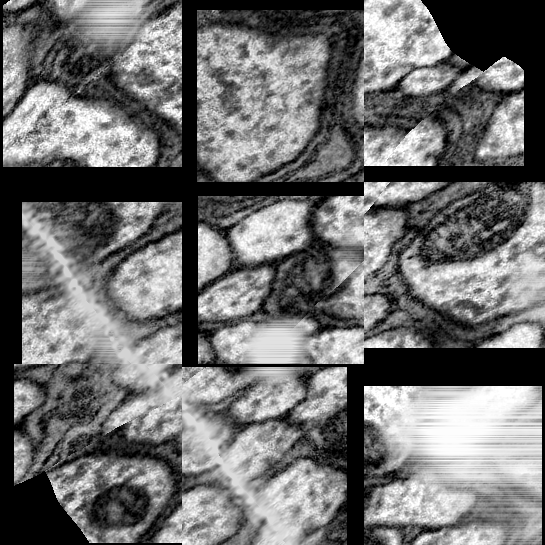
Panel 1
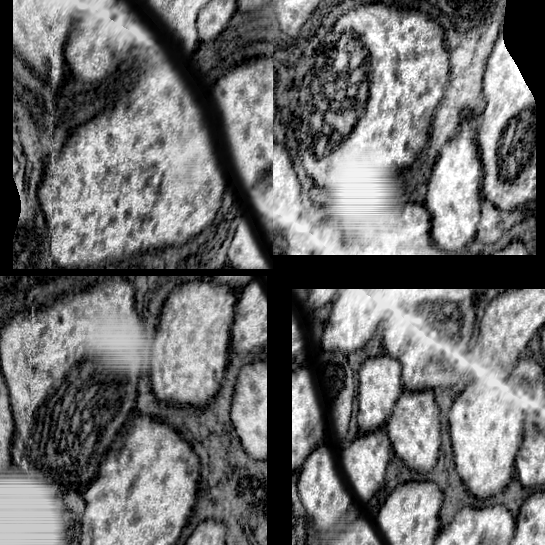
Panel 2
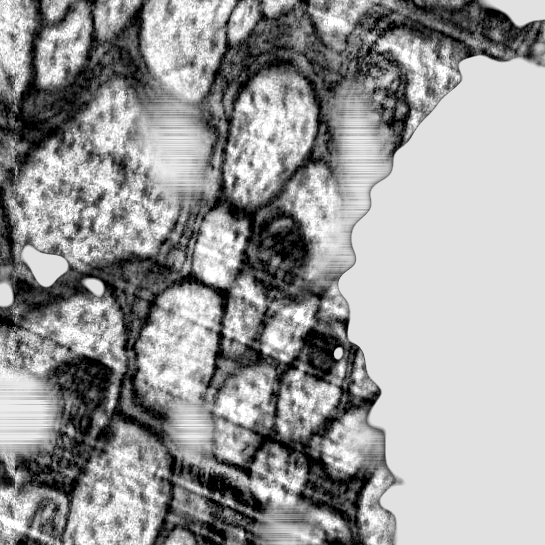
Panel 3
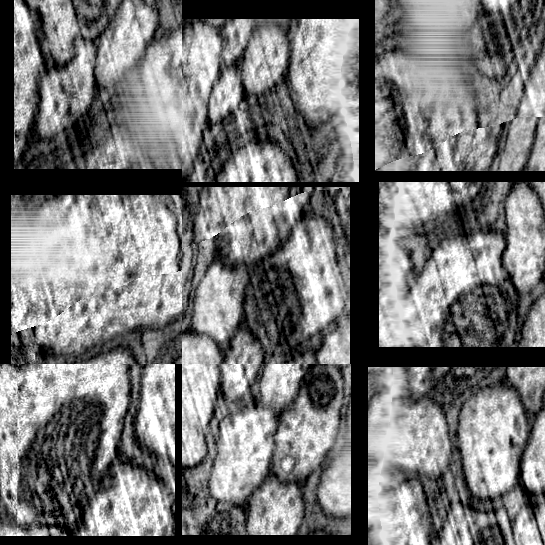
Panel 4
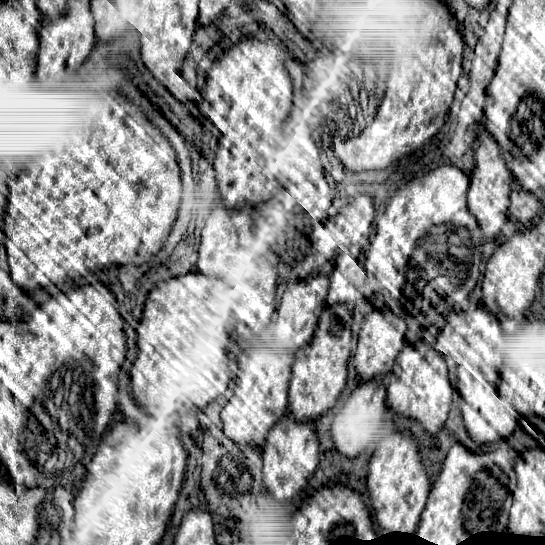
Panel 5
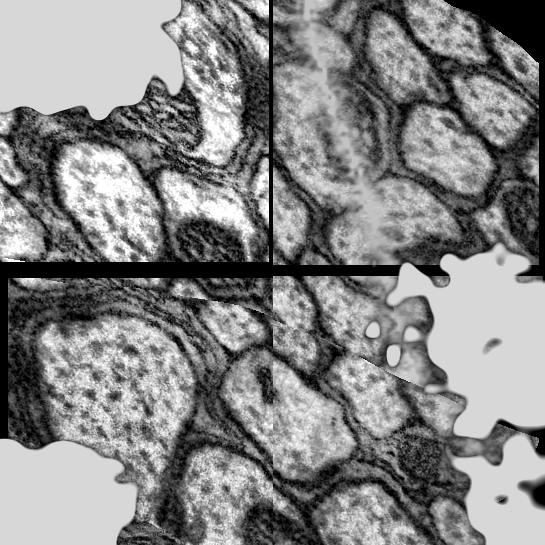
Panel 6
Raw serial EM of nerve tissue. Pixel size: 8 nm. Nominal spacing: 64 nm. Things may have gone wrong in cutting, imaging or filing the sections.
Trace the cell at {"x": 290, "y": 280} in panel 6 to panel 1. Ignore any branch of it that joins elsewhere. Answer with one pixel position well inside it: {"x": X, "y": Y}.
{"x": 242, "y": 345}

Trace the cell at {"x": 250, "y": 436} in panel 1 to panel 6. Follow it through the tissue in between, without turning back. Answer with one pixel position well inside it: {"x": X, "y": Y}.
{"x": 405, "y": 213}

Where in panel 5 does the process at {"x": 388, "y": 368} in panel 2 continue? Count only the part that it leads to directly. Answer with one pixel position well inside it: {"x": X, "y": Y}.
{"x": 382, "y": 337}

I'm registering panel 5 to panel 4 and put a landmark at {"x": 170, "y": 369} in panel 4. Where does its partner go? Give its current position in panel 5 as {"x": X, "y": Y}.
{"x": 166, "y": 318}

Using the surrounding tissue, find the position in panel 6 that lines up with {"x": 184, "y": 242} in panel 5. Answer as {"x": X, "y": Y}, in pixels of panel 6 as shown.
{"x": 200, "y": 351}

